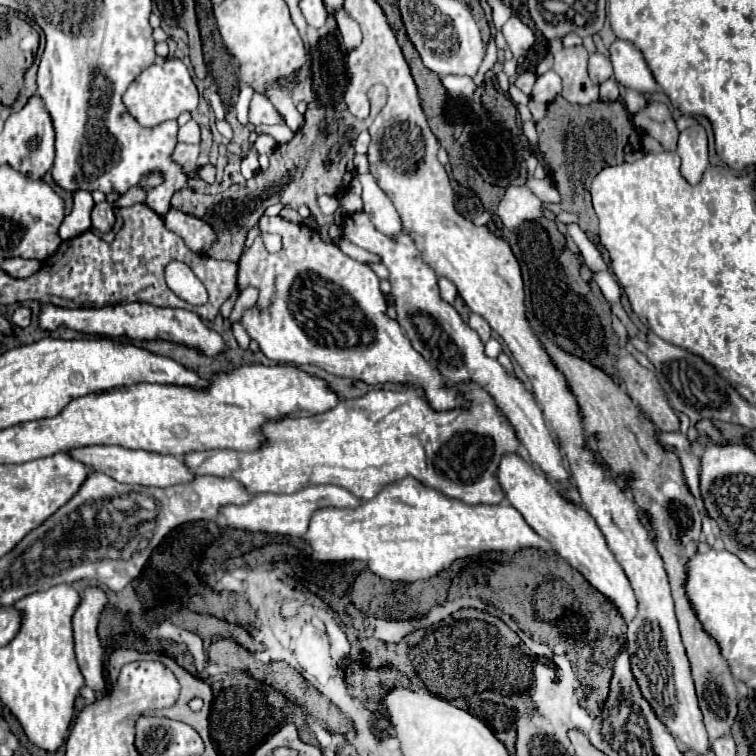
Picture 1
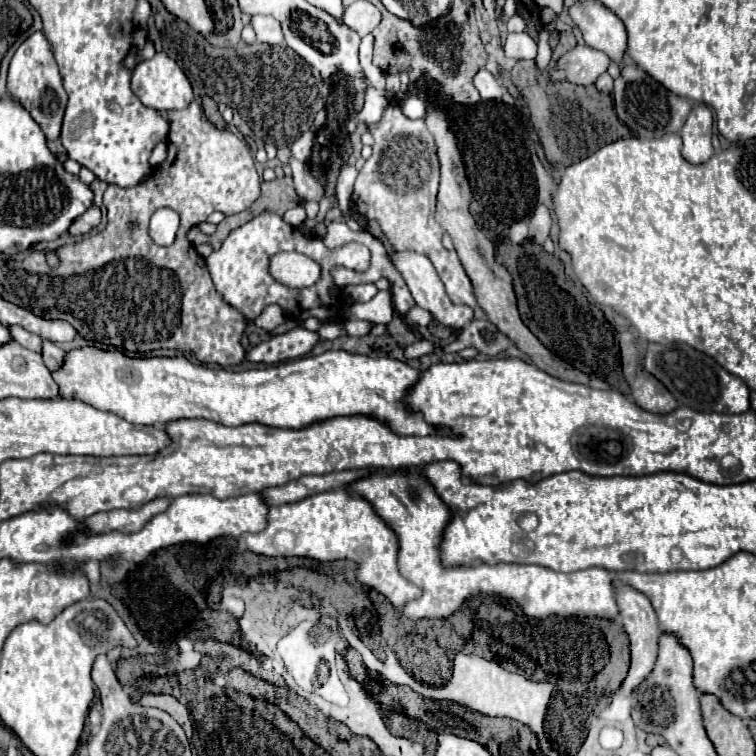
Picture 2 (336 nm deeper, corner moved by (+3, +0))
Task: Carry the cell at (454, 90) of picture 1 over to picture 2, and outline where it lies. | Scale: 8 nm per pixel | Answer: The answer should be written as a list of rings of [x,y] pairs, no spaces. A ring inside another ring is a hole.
[[[485,68],[477,72],[477,76],[475,76],[475,88],[479,90],[479,94],[481,94],[481,98],[485,102],[499,100],[503,96],[503,92],[505,92],[503,86],[499,84],[499,80],[489,70],[485,70]]]

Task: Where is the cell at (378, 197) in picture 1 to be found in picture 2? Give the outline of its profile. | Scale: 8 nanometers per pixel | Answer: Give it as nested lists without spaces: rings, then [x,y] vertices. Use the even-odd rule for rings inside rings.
[[[395,252],[395,256],[391,258],[395,268],[401,272],[401,276],[405,278],[411,294],[413,294],[413,300],[417,306],[421,306],[423,310],[431,312],[433,320],[437,320],[439,324],[451,328],[451,330],[461,330],[463,326],[467,326],[471,320],[473,320],[473,308],[467,306],[467,304],[453,304],[449,300],[449,296],[445,294],[445,288],[433,268],[433,264],[429,262],[429,258],[417,254],[417,252]]]

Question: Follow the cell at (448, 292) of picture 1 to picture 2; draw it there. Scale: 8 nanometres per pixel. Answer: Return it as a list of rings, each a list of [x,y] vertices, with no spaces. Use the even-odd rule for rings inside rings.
[[[413,306],[411,312],[407,312],[407,320],[409,320],[411,324],[417,324],[417,326],[427,326],[427,324],[433,320],[433,316],[431,316],[427,310],[423,310],[423,308],[419,308],[419,306]]]

